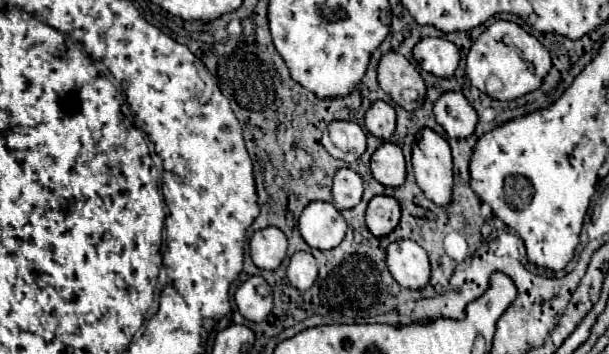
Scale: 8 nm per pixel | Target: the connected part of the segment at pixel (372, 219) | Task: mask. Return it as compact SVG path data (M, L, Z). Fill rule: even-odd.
M375 196L369 206L367 206L367 228L375 234L375 236L385 236L389 234L401 218L401 208L397 204L397 200L393 196Z

